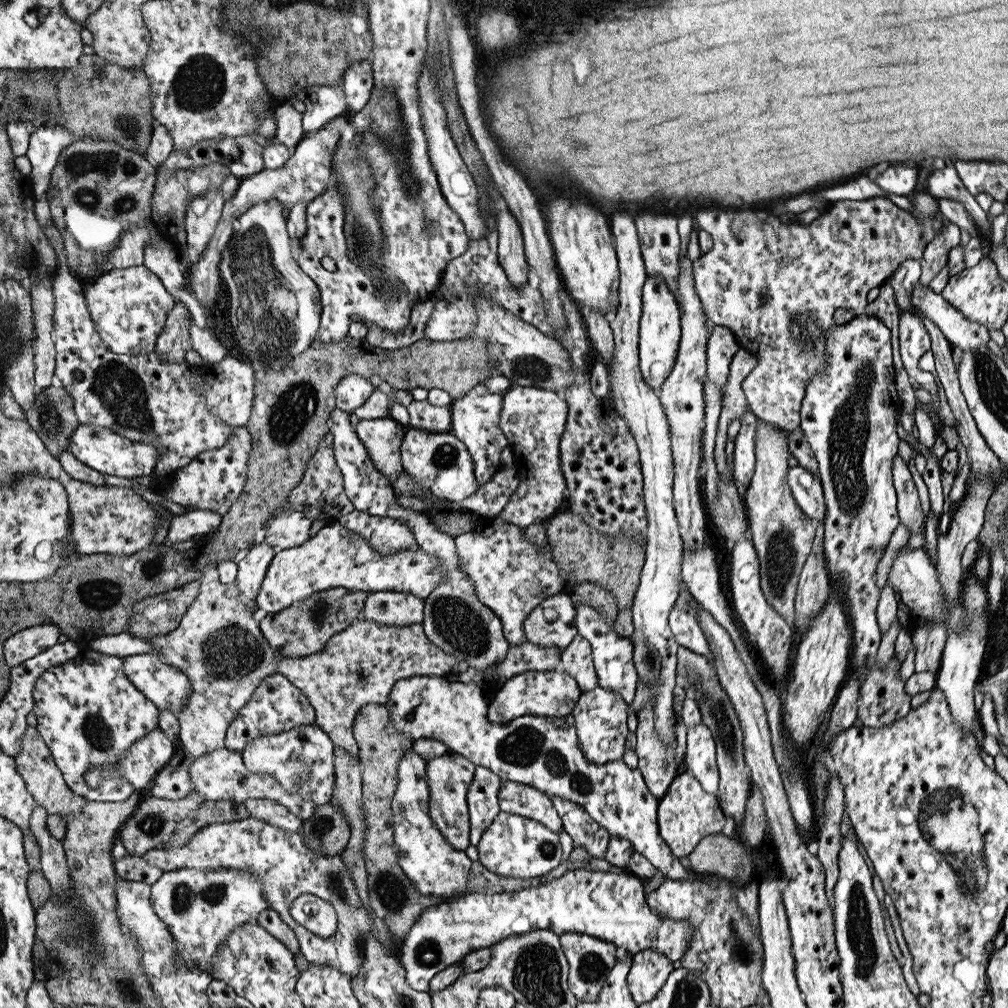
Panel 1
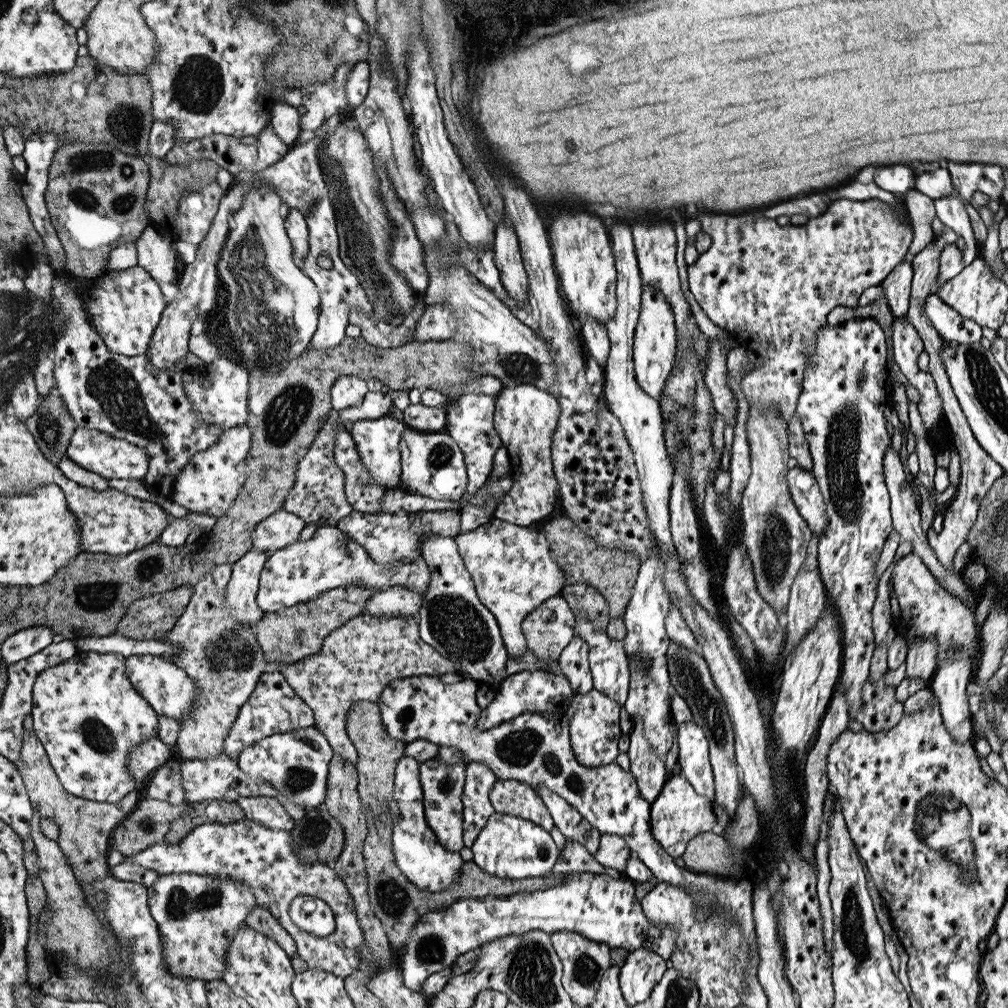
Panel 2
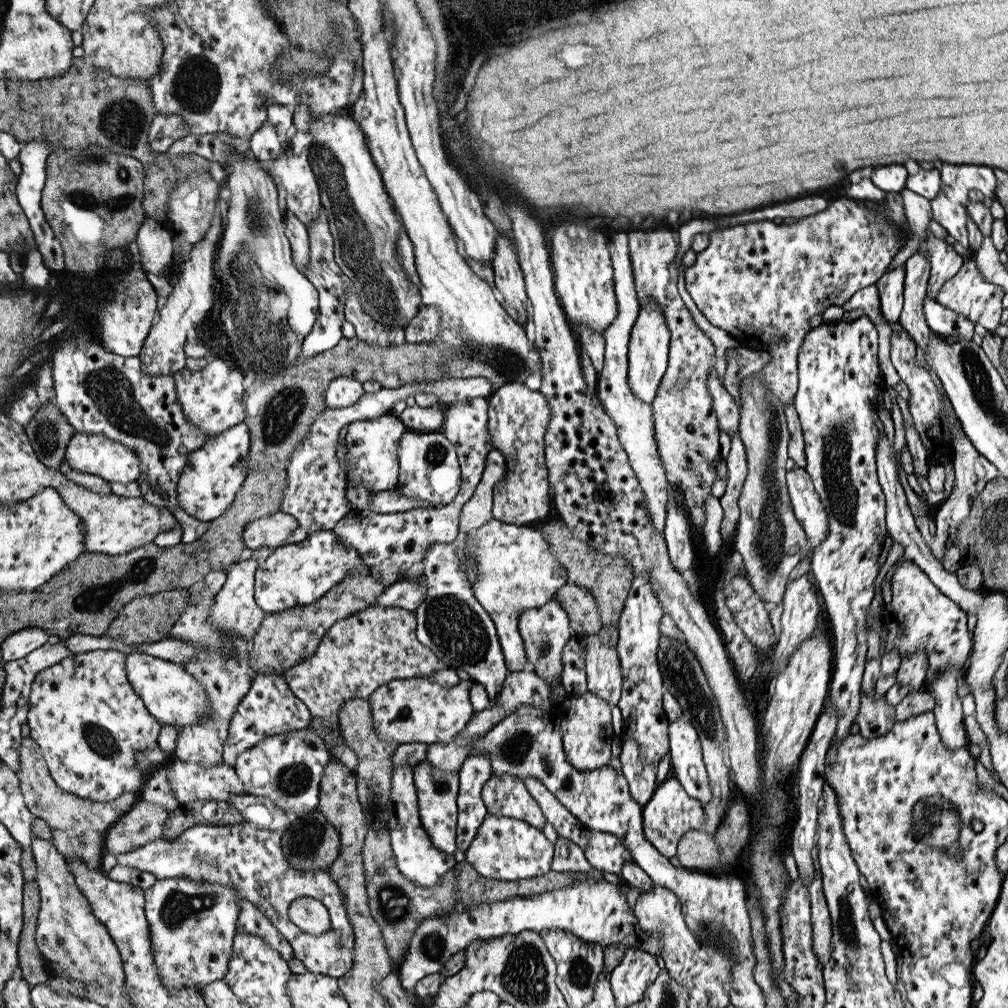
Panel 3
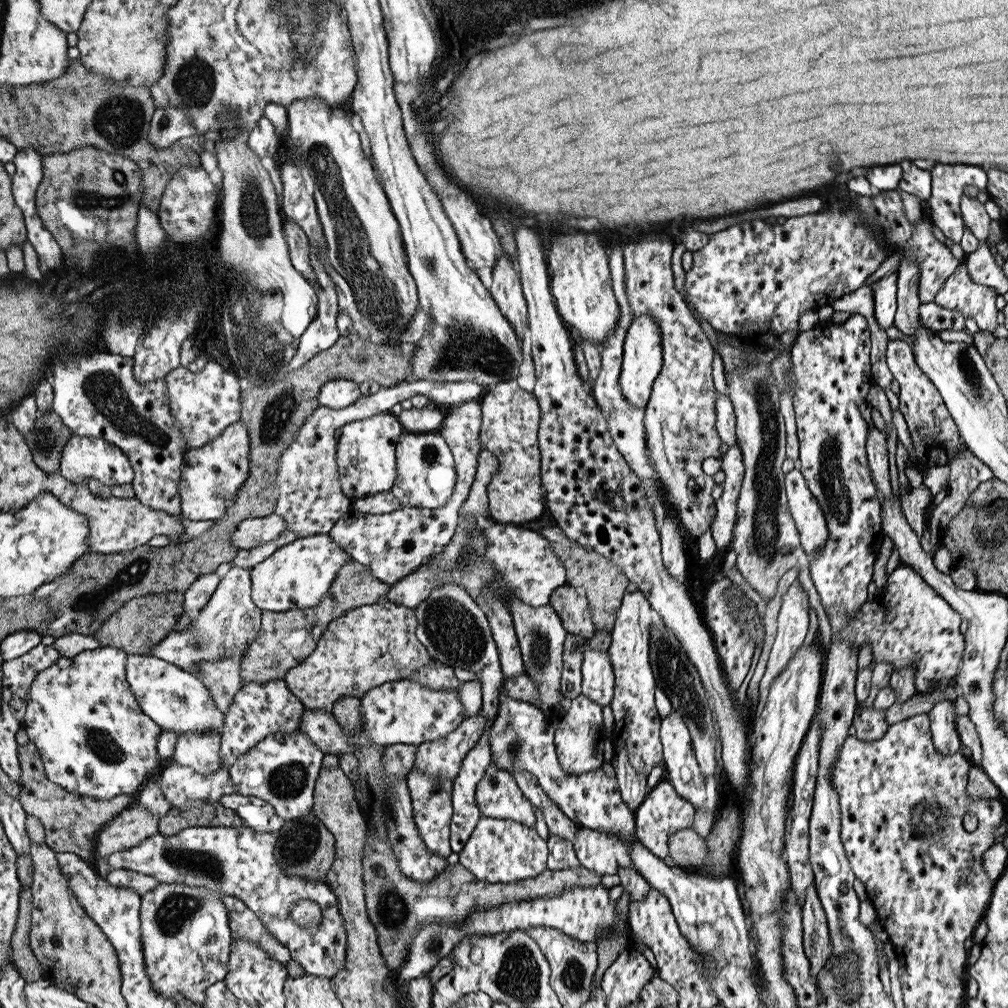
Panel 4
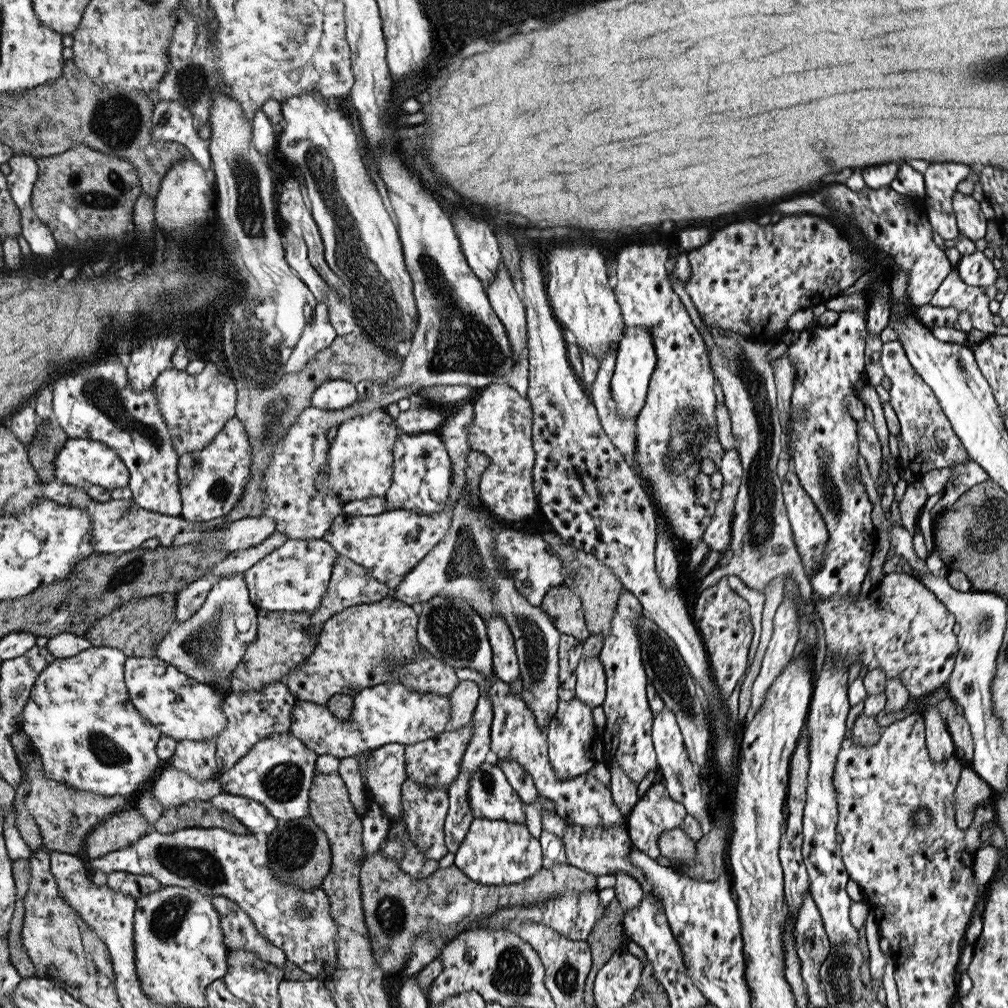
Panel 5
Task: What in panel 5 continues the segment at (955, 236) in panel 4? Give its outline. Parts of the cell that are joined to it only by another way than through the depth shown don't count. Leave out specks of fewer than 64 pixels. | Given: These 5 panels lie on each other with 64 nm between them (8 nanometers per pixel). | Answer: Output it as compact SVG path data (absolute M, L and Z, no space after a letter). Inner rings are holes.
M945 162L945 164L929 164L923 172L923 184L927 196L923 198L925 216L943 240L951 240L959 236L959 228L953 214L953 194L957 192L957 184L961 180L979 182L979 174L975 174L969 166Z

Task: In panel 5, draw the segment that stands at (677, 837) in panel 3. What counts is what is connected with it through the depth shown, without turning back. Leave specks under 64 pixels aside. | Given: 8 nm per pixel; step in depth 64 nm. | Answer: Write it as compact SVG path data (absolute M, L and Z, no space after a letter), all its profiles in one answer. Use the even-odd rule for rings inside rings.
M655 782L641 798L639 802L631 808L631 816L627 816L627 836L629 836L629 844L633 850L643 852L645 856L657 860L661 856L661 836L663 832L669 832L673 828L681 828L681 824L685 824L685 818L689 816L689 810L685 810L685 806L681 806L681 802L673 802L673 798L669 796L669 790L665 790L665 786L661 782Z

